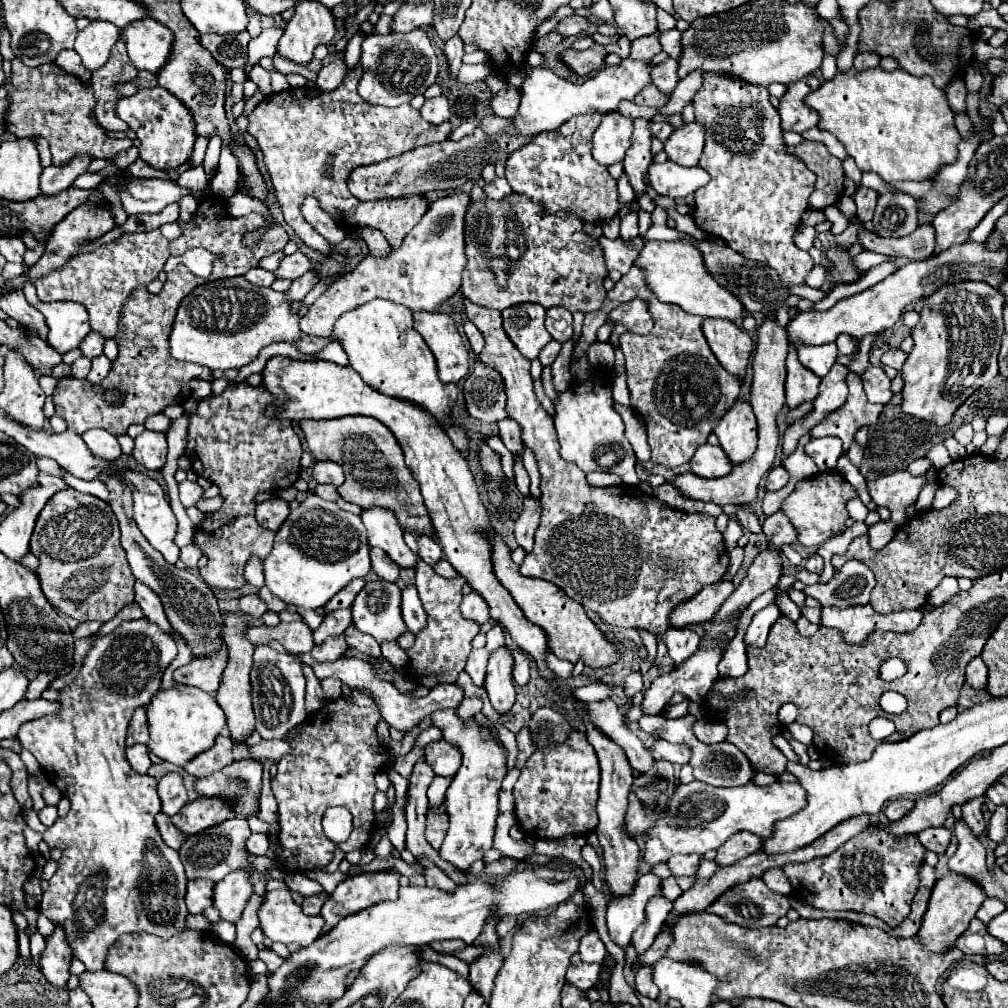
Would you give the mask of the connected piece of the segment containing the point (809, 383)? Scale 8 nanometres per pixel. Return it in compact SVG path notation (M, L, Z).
M789 349L787 357L787 379L785 379L785 393L787 393L787 407L795 409L801 403L811 403L817 397L819 377L815 377L809 369L799 365L797 353Z

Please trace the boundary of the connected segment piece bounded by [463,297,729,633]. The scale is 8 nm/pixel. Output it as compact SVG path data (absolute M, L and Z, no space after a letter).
M463 297L467 317L479 327L485 337L485 347L477 357L485 365L495 367L505 381L507 393L507 415L521 425L521 439L533 449L539 473L541 473L541 523L535 533L535 547L521 563L521 573L525 577L539 577L561 587L573 601L581 603L585 609L595 611L603 621L619 627L641 627L651 633L663 633L669 629L671 609L699 593L705 585L723 579L729 567L729 553L723 545L723 535L715 527L715 517L707 513L687 513L673 509L653 495L643 493L635 485L615 485L615 487L591 487L585 481L585 473L569 461L559 457L559 443L553 429L553 419L541 407L533 391L533 379L529 375L529 359L515 351L513 341L503 329L501 311L475 305Z

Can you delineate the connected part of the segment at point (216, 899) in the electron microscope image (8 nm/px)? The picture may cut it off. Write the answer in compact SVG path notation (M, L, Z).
M241 869L241 871L233 871L229 873L223 881L215 883L215 893L213 893L213 903L221 913L221 919L235 923L249 897L253 895L253 883L251 883L251 873Z

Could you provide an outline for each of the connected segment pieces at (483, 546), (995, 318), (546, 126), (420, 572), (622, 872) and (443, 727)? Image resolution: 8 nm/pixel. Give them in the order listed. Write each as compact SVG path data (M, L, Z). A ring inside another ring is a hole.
M275 355L267 361L263 369L263 387L277 397L277 407L271 407L271 415L283 419L303 421L367 415L391 429L405 453L407 467L421 483L421 495L425 499L425 507L431 515L439 545L443 547L447 561L487 601L491 609L491 619L503 623L517 647L525 655L531 655L535 659L539 675L553 685L557 681L557 675L547 667L547 655L551 653L547 645L547 633L543 633L543 629L531 625L527 617L523 617L523 611L515 605L513 597L495 577L491 565L491 545L485 537L485 533L491 529L487 509L481 503L465 457L451 445L451 439L431 417L431 413L427 413L427 409L423 409L421 405L411 405L409 401L387 397L377 389L371 389L371 385L367 385L359 377L359 373L355 373L355 369L331 361L295 361L283 355Z
M981 281L951 283L927 297L921 321L911 331L915 345L901 369L905 379L903 413L945 425L973 391L999 375L997 355L1003 335L1003 305L1001 291Z
M623 59L619 65L605 67L595 77L587 79L581 85L575 85L575 83L561 79L551 69L533 67L533 69L529 69L527 79L523 83L521 105L519 105L517 115L511 119L487 115L487 117L483 117L481 127L489 135L501 133L501 131L507 131L507 133L523 133L525 131L525 135L537 135L541 131L553 131L561 123L569 121L571 117L581 115L581 113L589 113L593 109L597 109L599 113L617 111L617 105L623 99L633 99L649 83L651 83L649 65L643 61L633 61L633 59Z
M419 559L415 567L415 585L427 613L427 625L415 635L413 647L407 649L409 677L413 679L415 685L423 687L435 687L439 683L455 683L471 653L471 641L479 633L479 625L475 621L467 621L459 611L459 603L463 597L461 589L465 585L465 579L463 577L445 579L437 575L431 565Z
M583 719L583 725L585 725L587 741L593 745L595 753L599 757L599 765L601 765L601 787L599 787L599 801L597 801L599 825L597 825L595 833L597 833L599 843L603 847L605 883L607 883L607 889L615 897L625 897L625 895L631 895L633 889L635 889L635 881L639 879L637 867L641 863L641 849L639 849L637 841L631 839L623 831L623 819L625 819L625 811L627 811L627 797L631 793L631 785L633 785L635 777L633 777L633 769L631 769L623 749L619 749L619 745L615 745L615 741L611 741L605 733L595 729L595 725L591 725L591 721Z
M441 709L431 713L431 721L443 733L443 739L455 745L463 755L463 765L453 777L445 795L445 807L449 813L449 831L439 849L439 855L445 861L453 863L457 869L467 871L473 861L483 857L485 849L491 849L495 819L499 815L497 799L501 783L507 775L509 751L493 731L489 731L489 737L483 737L483 725L479 721L475 721L473 717L461 719L453 709Z

